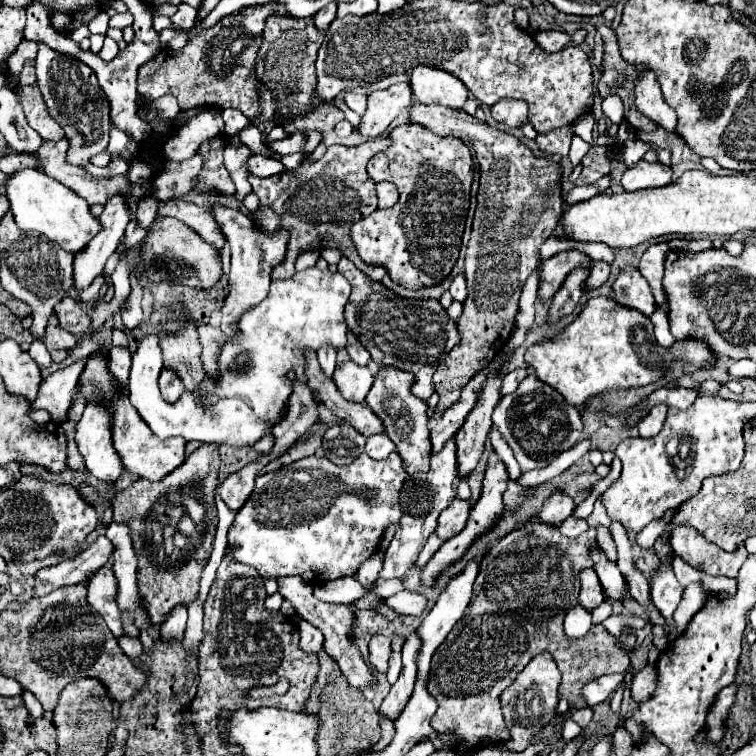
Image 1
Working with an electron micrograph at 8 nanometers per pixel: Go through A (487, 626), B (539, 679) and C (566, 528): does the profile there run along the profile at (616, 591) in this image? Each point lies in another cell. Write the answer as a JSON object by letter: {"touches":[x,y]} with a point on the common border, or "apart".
{"A":{"touches":[591,557]},"B":"apart","C":"apart"}

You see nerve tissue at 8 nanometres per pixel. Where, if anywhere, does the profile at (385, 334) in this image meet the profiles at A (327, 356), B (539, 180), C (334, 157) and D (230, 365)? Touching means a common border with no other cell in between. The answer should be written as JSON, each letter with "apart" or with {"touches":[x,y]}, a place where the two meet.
{"A":"apart","B":{"touches":[445,356]},"C":{"touches":[360,269]},"D":{"touches":[348,296]}}

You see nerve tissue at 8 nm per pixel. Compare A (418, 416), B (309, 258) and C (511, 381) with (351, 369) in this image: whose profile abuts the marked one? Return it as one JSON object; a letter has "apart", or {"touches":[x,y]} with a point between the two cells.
{"A":{"touches":[370,386]},"B":"apart","C":"apart"}

